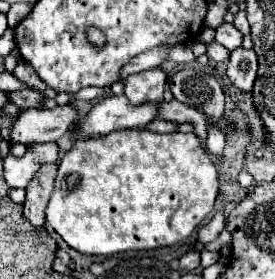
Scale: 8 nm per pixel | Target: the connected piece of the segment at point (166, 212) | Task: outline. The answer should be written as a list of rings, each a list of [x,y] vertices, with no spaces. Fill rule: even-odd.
[[[142,129],[114,131],[102,139],[82,139],[64,153],[54,191],[46,207],[46,223],[78,253],[114,255],[132,249],[158,249],[184,241],[214,207],[218,171],[194,133],[150,133]]]

